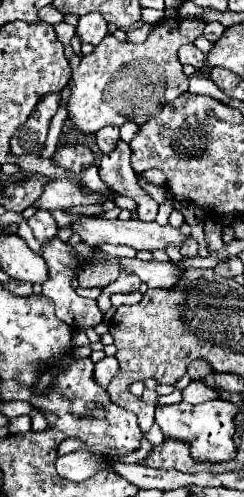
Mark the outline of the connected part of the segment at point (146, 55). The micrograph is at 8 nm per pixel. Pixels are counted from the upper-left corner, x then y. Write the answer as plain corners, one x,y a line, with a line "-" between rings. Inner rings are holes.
182,17
166,19
166,21
160,21
154,27
154,31
150,33
150,37
140,45
138,43
120,43
116,37
106,35
102,39
102,43
96,45
90,55
84,55
80,65
76,69
72,69
72,77
68,81
70,83
70,97
66,101
68,127
82,133
82,135
90,135
106,125
120,127
126,121
134,121
136,125
144,125
148,119
158,115
166,103
170,103
172,99
176,99
178,95
188,91
188,77
182,73
182,69
178,69
176,53
178,53
180,45
194,43
194,39
202,35
204,25
206,25
204,19
182,19

